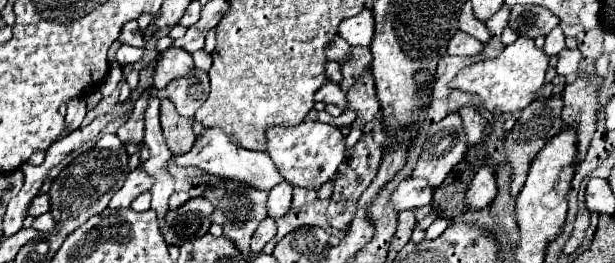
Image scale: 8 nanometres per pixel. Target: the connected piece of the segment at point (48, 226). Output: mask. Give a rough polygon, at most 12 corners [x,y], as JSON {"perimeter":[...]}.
{"perimeter":[[48,213],[34,219],[36,231],[52,233],[54,219]]}

